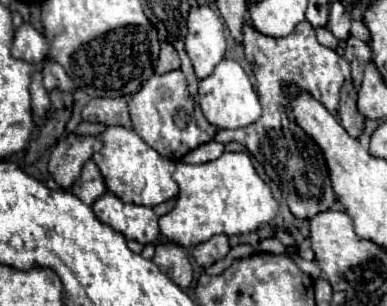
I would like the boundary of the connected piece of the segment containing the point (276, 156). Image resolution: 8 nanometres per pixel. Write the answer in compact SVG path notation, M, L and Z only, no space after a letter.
M303 20L289 36L283 38L259 34L249 22L245 22L243 48L245 58L251 62L259 84L257 92L263 106L263 114L257 122L245 128L237 128L235 142L247 146L247 150L257 158L257 162L263 164L267 176L285 192L287 204L297 218L313 218L315 214L329 210L333 206L335 194L319 146L287 116L287 98L281 90L281 82L295 82L297 86L313 94L319 102L323 102L331 112L337 112L339 90L341 84L347 78L351 78L351 66L335 50L325 48L317 42L315 28L307 20Z

